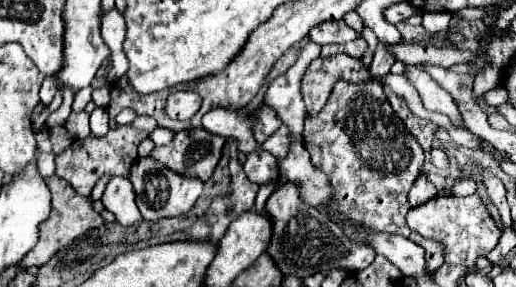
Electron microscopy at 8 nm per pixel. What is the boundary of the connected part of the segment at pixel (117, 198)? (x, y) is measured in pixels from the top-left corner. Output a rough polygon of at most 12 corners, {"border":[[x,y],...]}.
{"border":[[113,176],[103,206],[129,226],[141,218],[127,178]]}

